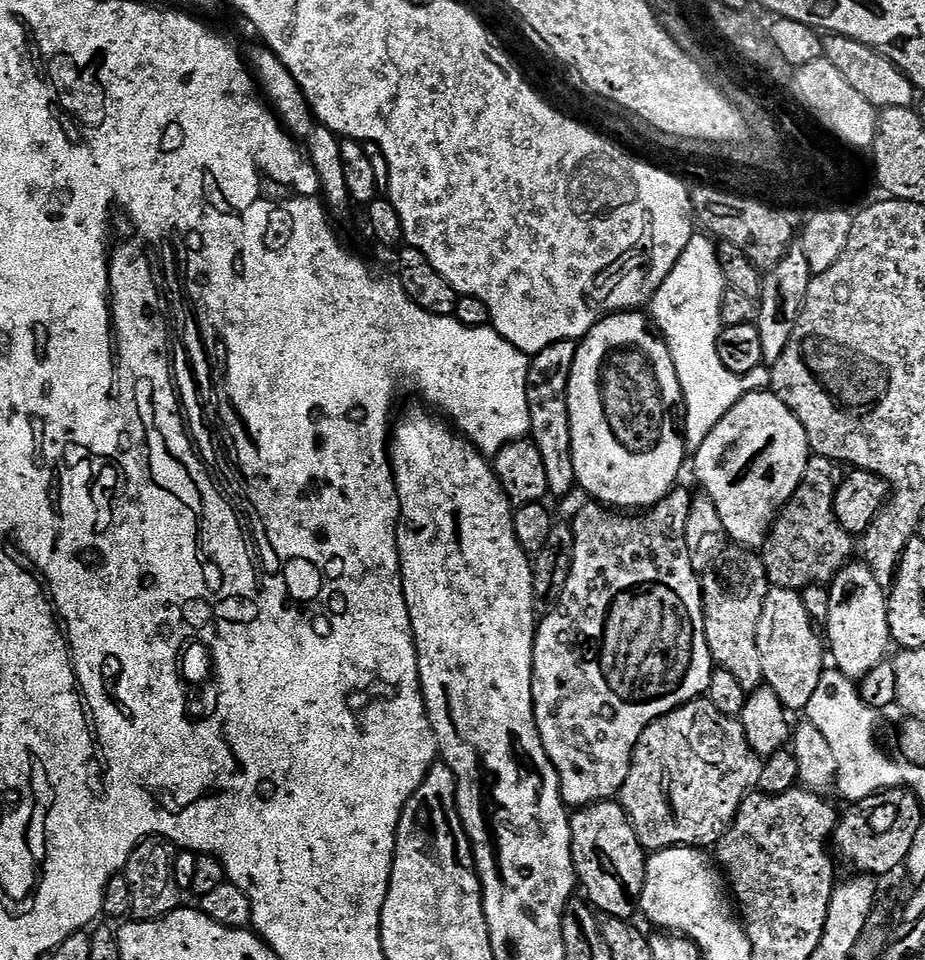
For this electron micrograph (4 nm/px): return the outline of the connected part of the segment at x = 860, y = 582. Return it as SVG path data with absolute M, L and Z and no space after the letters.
M849 562L844 565L841 572L830 581L828 588L830 594L830 614L826 625L826 648L830 653L830 660L834 667L846 674L846 678L854 681L863 680L874 666L878 666L881 660L889 655L890 637L888 634L888 597L886 589L878 586L878 580L863 562Z

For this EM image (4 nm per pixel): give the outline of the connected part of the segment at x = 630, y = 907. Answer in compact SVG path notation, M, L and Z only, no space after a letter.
M615 799L602 800L599 804L575 809L570 819L572 865L576 867L579 887L588 891L587 899L597 913L632 920L638 912L648 861L646 849L638 842L638 834L634 834L624 807Z

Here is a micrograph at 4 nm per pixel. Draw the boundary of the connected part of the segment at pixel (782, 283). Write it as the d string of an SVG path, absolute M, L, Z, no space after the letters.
M798 246L789 248L787 254L773 268L767 269L760 288L755 322L758 334L762 334L762 358L765 365L774 365L778 358L782 358L782 350L786 350L786 342L790 342L790 334L794 334L794 326L800 317L804 295L812 277L806 254Z

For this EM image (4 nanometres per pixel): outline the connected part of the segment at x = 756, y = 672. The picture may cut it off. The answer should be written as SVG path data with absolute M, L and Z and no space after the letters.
M725 547L702 576L706 646L717 669L726 671L745 692L751 694L764 684L762 658L758 654L758 622L770 591L764 561L751 548Z

